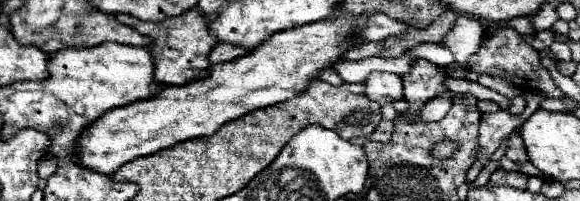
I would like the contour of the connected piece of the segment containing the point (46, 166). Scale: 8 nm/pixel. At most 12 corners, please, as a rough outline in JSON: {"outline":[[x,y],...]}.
{"outline":[[54,156],[38,162],[38,176],[50,178],[58,164]]}

